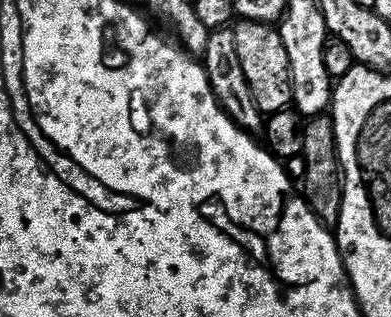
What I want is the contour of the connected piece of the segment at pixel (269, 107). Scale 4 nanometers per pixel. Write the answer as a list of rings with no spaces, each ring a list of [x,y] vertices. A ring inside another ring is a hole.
[[[266,21],[234,22],[237,39],[237,59],[241,59],[241,71],[245,71],[245,79],[249,91],[253,95],[253,103],[264,115],[276,113],[278,109],[288,108],[291,102],[291,60],[285,51],[285,43],[281,39],[278,28]]]

